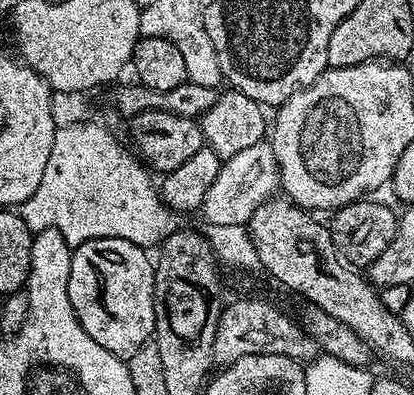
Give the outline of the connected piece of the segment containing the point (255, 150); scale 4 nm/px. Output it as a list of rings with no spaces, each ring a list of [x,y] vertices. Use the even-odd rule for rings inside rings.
[[[271,142],[250,145],[250,149],[242,149],[242,153],[234,153],[234,157],[221,162],[218,177],[206,193],[203,218],[219,225],[246,225],[254,217],[254,209],[273,198],[280,186],[280,166]]]

